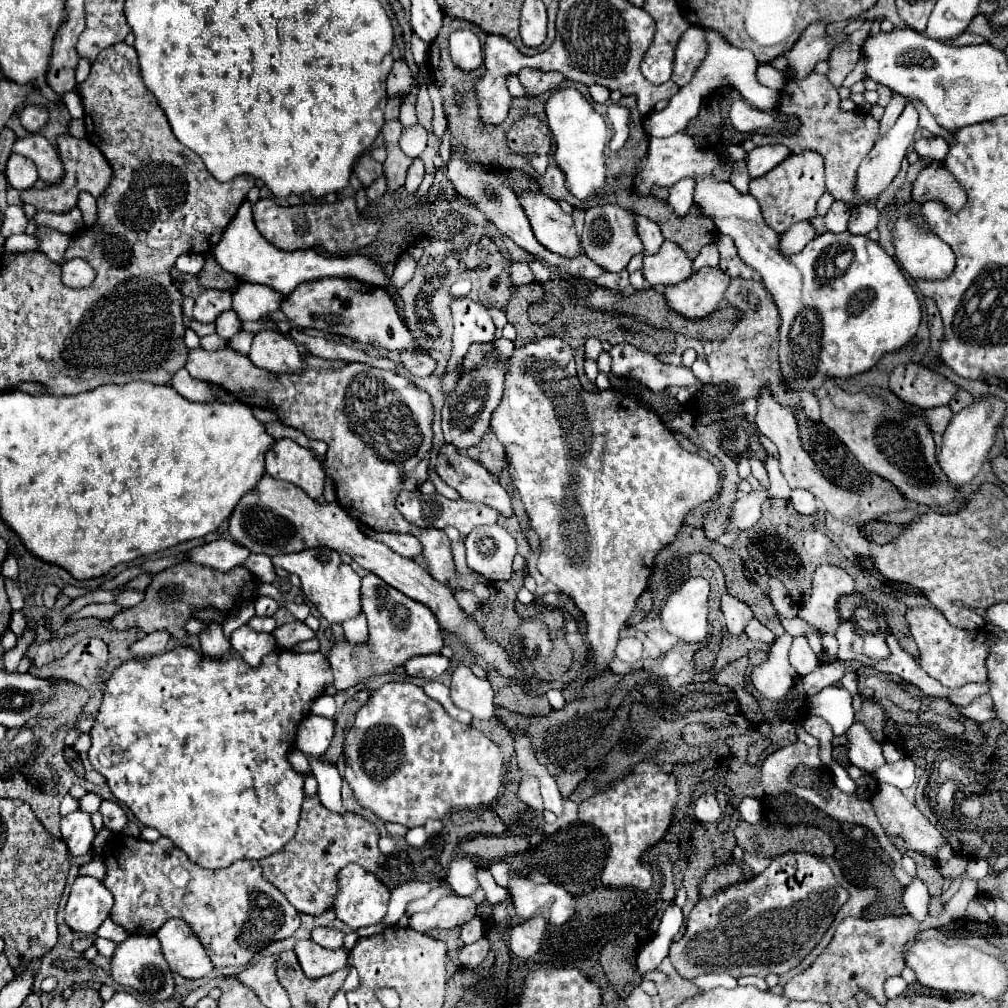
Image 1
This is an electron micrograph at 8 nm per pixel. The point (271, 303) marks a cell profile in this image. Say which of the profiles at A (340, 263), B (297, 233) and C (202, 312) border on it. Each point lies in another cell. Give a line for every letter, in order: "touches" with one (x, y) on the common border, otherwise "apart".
A: touches (266, 286)
B: apart
C: touches (231, 299)

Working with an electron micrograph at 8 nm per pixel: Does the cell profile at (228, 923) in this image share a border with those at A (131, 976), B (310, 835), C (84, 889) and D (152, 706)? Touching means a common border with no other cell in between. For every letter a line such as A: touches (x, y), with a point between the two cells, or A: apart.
A: touches (142, 934)
B: touches (276, 888)
C: touches (110, 894)
D: touches (198, 862)

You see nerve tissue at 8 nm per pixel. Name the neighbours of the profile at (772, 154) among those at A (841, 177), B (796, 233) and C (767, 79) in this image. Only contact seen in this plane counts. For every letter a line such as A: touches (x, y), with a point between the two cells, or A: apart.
A: touches (775, 144)
B: apart
C: apart

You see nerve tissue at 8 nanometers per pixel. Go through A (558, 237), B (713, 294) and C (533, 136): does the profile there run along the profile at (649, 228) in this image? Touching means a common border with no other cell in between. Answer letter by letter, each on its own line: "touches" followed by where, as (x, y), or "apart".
A: apart
B: apart
C: apart

